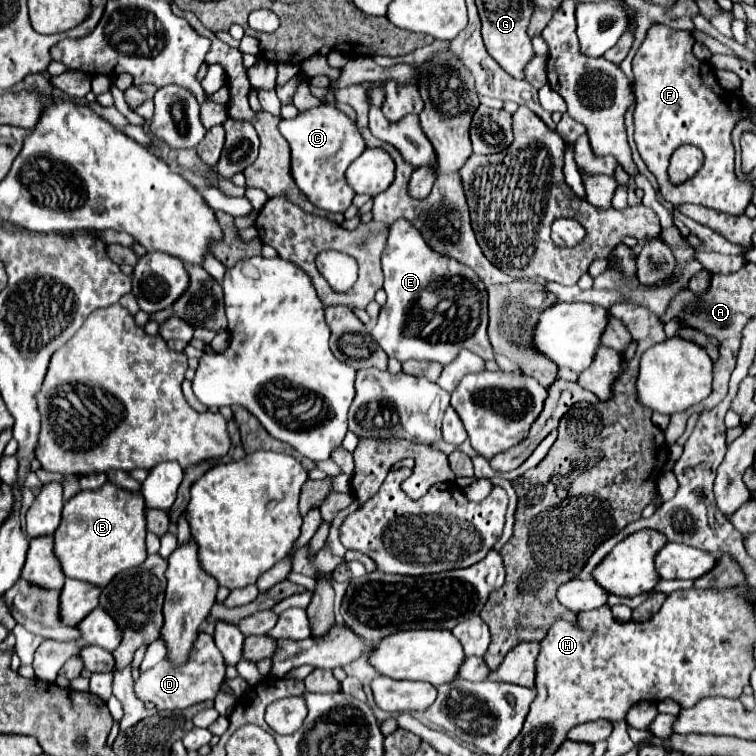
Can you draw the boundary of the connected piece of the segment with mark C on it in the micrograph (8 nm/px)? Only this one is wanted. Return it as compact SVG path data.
M321 104L319 108L299 112L293 120L281 120L279 132L291 146L291 176L299 190L321 210L345 212L355 196L345 182L345 170L365 150L357 126L335 106Z

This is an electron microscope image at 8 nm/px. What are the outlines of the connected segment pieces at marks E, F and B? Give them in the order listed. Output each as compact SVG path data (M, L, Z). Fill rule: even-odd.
M397 220L391 226L391 232L381 256L381 264L385 272L383 288L387 292L387 302L379 312L379 320L371 336L387 352L387 356L397 358L399 362L433 360L433 362L449 364L459 354L461 348L467 348L485 360L493 360L493 348L487 338L487 292L483 282L471 268L459 264L457 260L431 252L423 236L419 236L419 230L415 230L407 220Z
M651 24L651 28L647 30L647 36L641 42L641 46L633 58L635 144L637 144L637 150L643 158L643 162L659 180L659 194L669 204L679 206L679 204L691 202L691 204L701 204L705 208L713 208L713 210L719 210L719 212L725 212L731 216L741 216L745 212L747 204L751 202L751 188L741 188L741 184L739 184L739 180L735 180L735 172L733 172L735 150L731 144L731 128L737 120L739 100L731 92L727 92L719 86L719 82L715 80L715 74L707 62L701 62L695 58L693 44L695 44L695 38L691 36L691 32L685 32L685 30L673 30L665 24ZM681 144L693 144L693 146L701 148L701 152L705 154L705 160L703 160L699 174L695 174L683 186L669 186L669 180L667 180L669 158L675 152L675 148L679 148Z
M107 482L99 490L83 490L77 496L73 496L65 508L63 508L63 520L57 528L55 536L55 556L61 564L61 570L67 578L83 580L93 586L105 588L119 572L135 568L143 564L147 558L145 554L145 500L141 494L133 494L127 490L121 490Z

